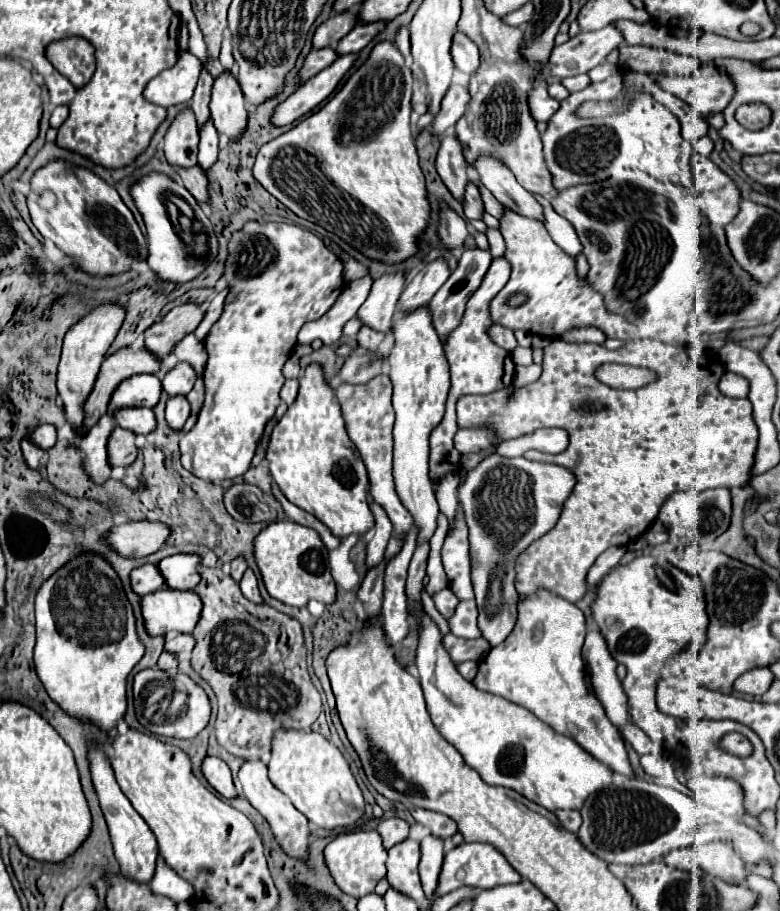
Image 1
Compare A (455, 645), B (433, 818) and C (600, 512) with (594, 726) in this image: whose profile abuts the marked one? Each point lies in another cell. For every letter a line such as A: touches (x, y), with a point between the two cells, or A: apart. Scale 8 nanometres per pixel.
A: touches (486, 655)
B: apart
C: touches (551, 591)

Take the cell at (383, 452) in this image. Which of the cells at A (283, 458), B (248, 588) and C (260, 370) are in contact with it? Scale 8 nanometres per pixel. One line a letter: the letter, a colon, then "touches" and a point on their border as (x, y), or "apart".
A: touches (352, 441)
B: apart
C: apart

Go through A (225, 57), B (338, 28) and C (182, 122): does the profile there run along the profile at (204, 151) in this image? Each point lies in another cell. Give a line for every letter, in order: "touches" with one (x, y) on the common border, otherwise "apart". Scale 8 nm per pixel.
A: apart
B: apart
C: touches (197, 145)

